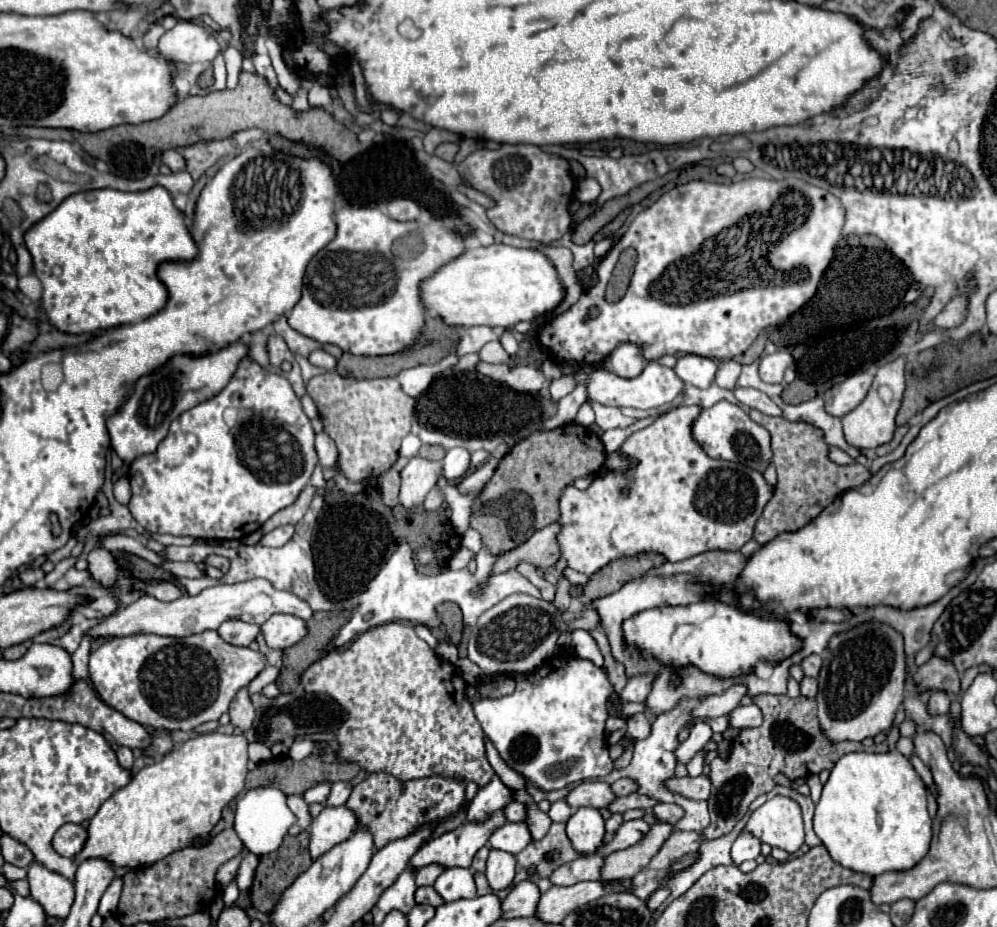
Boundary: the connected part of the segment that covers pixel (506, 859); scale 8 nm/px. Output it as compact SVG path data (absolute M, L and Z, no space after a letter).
M490 848L488 854L488 868L486 868L486 878L490 882L490 886L498 892L502 888L508 888L512 884L514 878L514 866L516 866L516 858L510 852L504 850L496 850Z

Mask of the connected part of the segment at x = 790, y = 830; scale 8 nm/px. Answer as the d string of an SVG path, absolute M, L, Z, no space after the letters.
M774 796L756 812L744 830L758 834L758 838L770 846L780 846L786 852L796 852L804 844L802 810L798 802L788 796Z

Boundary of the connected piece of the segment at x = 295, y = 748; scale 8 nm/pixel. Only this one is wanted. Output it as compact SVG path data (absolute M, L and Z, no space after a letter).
M304 738L304 740L296 740L292 746L290 746L290 758L292 760L304 760L306 756L310 756L314 752L314 742L310 738Z

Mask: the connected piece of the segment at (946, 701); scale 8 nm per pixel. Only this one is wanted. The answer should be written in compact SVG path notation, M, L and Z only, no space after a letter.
M930 694L930 700L928 700L930 716L948 714L948 710L950 710L950 698L946 698L946 694Z

